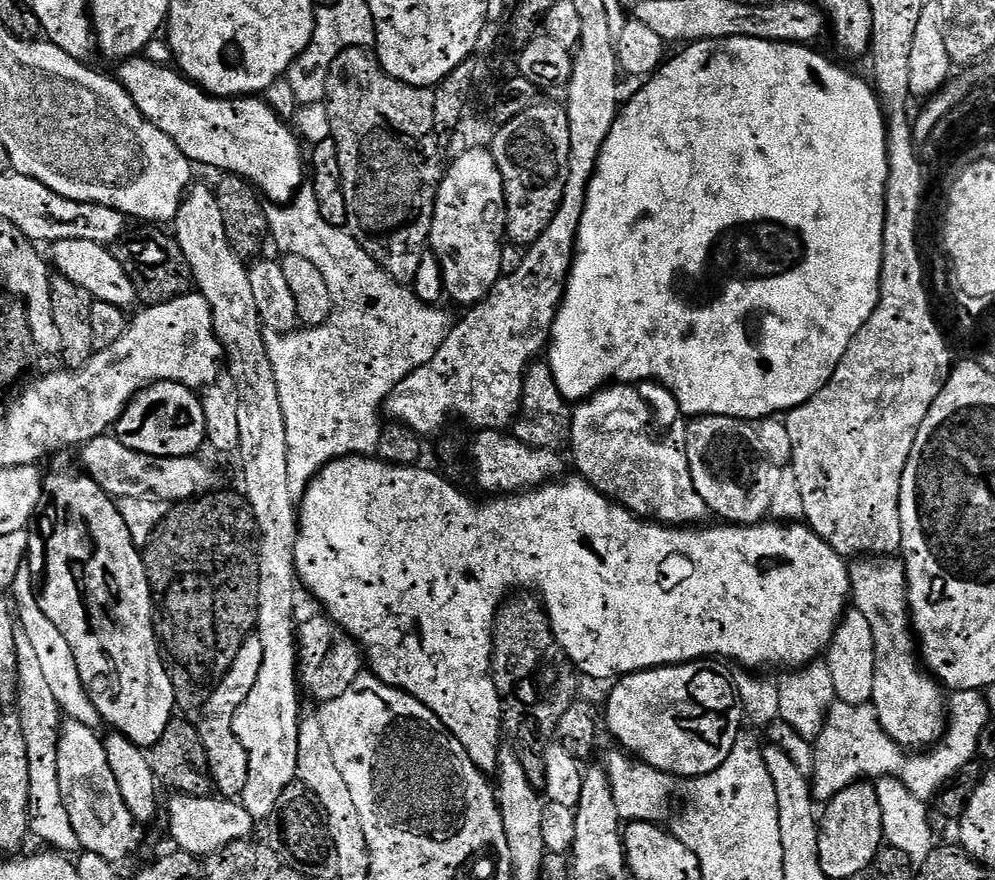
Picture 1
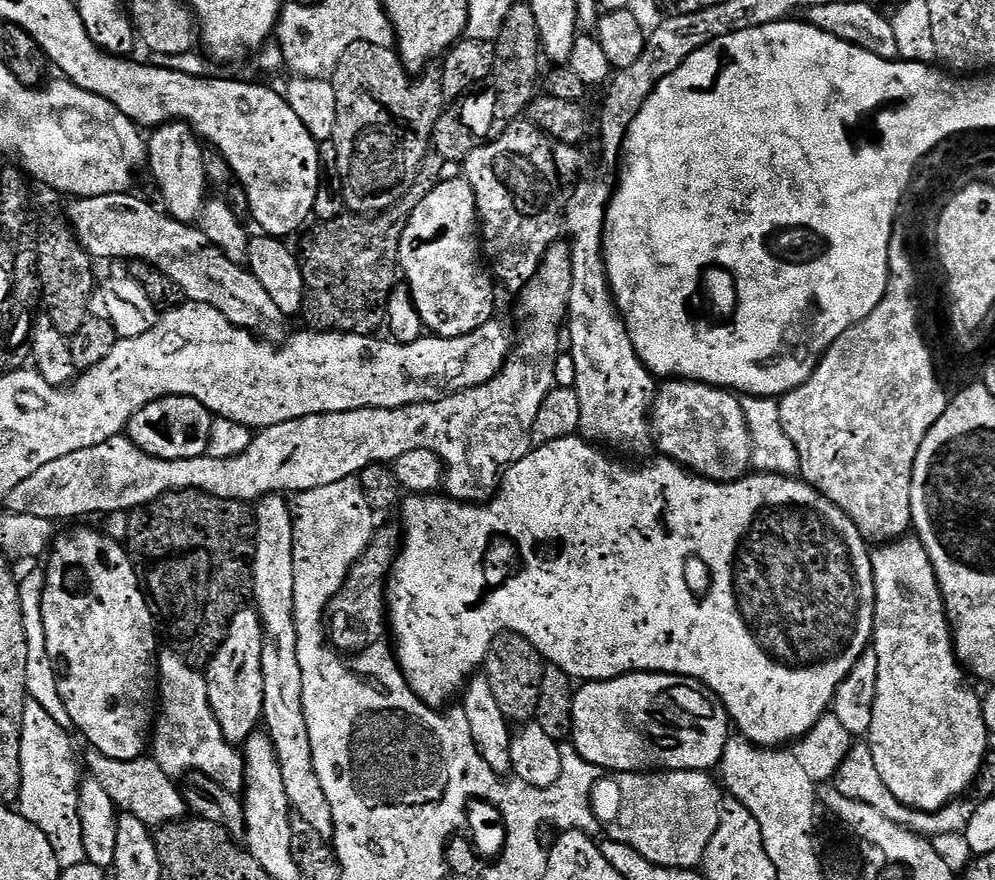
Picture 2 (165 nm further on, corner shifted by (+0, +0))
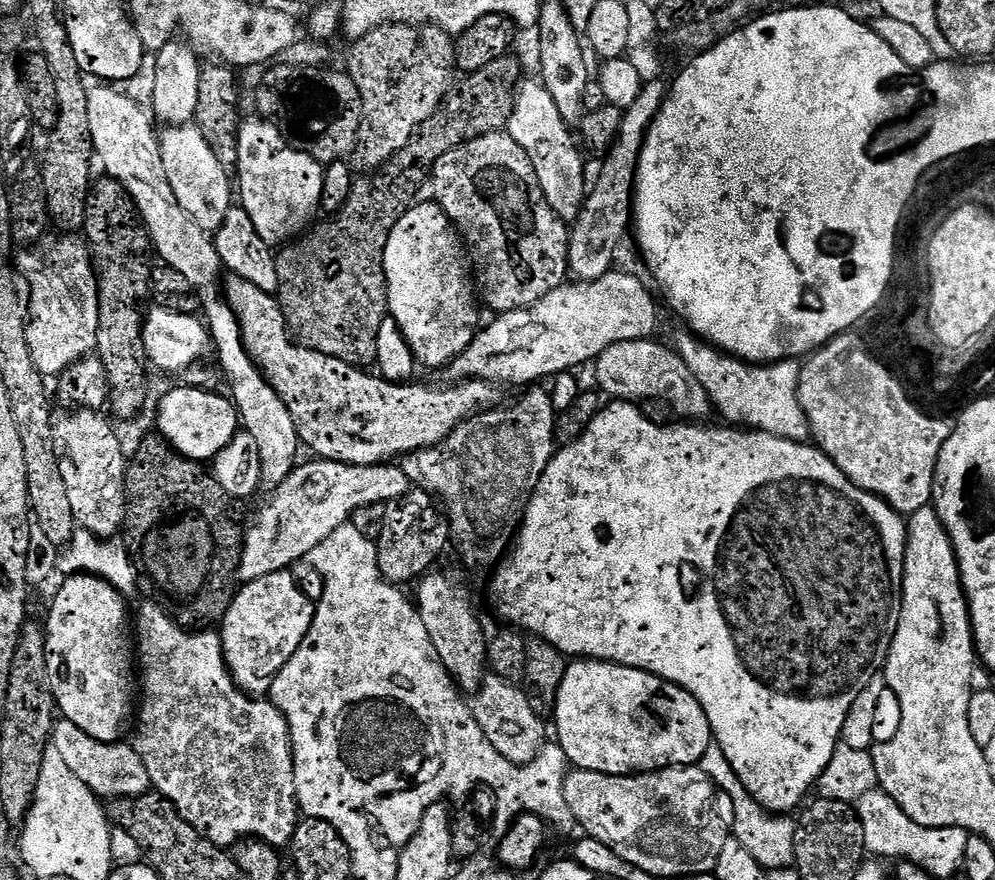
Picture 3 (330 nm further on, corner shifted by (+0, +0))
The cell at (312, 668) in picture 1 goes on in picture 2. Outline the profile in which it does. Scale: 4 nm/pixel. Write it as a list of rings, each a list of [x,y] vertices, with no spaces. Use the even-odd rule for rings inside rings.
[[[377,527],[367,550],[348,571],[344,587],[333,596],[326,611],[326,636],[337,653],[355,654],[385,639],[386,589],[390,583],[393,563],[401,548],[402,532],[399,527]]]

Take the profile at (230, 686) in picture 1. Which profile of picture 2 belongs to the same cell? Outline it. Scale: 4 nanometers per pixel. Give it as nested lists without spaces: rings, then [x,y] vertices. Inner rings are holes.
[[[255,607],[240,609],[228,627],[228,634],[220,643],[220,648],[207,665],[208,693],[210,706],[222,726],[222,734],[231,744],[240,746],[261,727],[264,715],[264,695],[262,694],[262,642],[264,627],[260,613]]]

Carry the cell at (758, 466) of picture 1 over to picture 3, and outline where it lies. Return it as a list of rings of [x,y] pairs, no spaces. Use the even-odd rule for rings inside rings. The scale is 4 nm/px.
[[[649,338],[646,340],[631,340],[630,342],[618,342],[614,346],[610,346],[604,353],[597,356],[594,361],[594,367],[596,367],[596,380],[600,385],[598,385],[599,391],[603,393],[605,397],[611,398],[612,400],[626,400],[629,402],[641,402],[640,400],[657,400],[660,404],[665,404],[670,411],[673,412],[673,417],[679,418],[684,422],[704,422],[708,415],[713,415],[714,409],[712,407],[712,400],[706,394],[706,390],[702,390],[702,382],[698,382],[698,378],[694,378],[690,374],[690,369],[686,367],[686,362],[682,362],[682,358],[676,353],[675,347],[669,346],[668,348],[664,344],[655,344],[657,341],[655,339]]]

